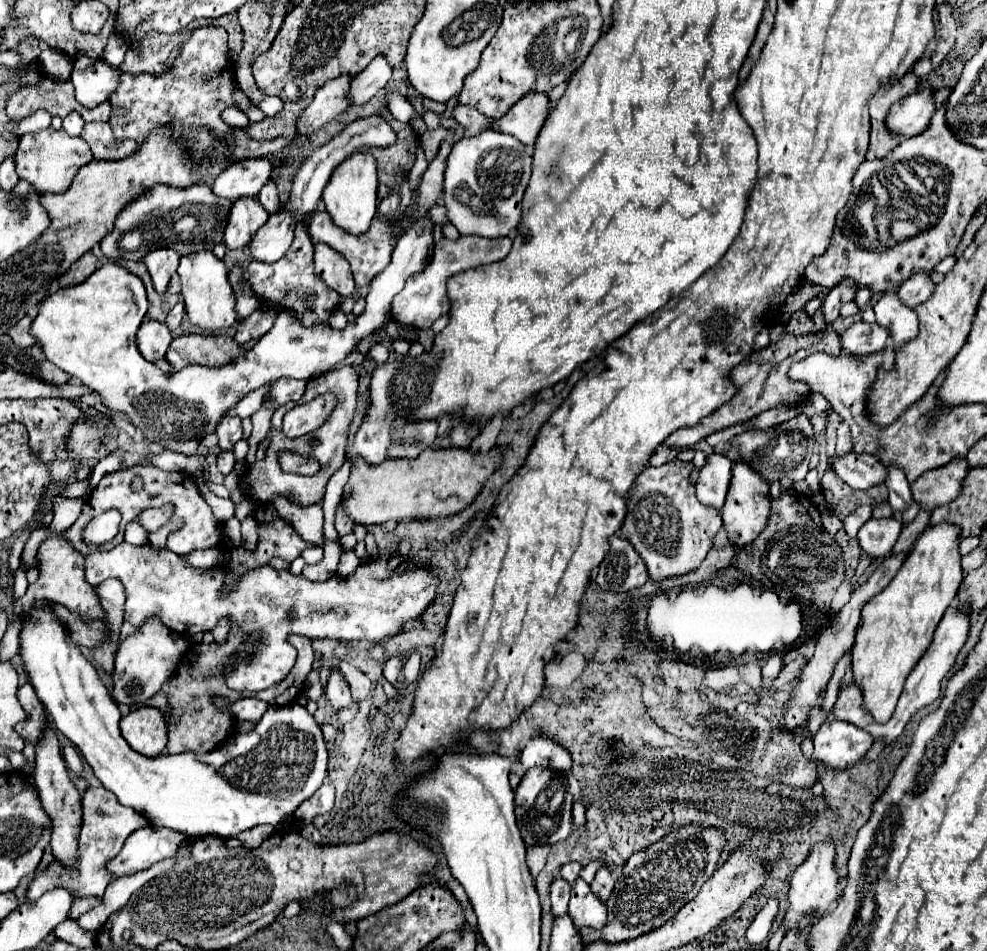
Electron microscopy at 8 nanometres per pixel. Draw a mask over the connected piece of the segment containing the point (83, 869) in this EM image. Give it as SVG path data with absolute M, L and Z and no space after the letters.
M88 787L84 797L82 797L82 831L80 831L80 867L78 871L70 871L62 867L60 863L50 863L46 871L38 873L36 879L30 883L26 897L28 899L38 899L44 891L50 891L54 887L66 887L68 891L78 891L82 897L90 895L102 895L108 883L112 881L112 875L106 873L104 865L112 857L118 855L122 849L126 837L134 833L136 829L142 829L148 825L148 819L140 815L138 811L124 807L118 803L118 799L106 791L104 787Z

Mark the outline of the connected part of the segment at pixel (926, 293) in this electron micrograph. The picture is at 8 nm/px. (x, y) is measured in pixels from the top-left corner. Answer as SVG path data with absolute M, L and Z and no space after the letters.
M920 271L920 273L914 273L906 283L902 283L902 287L898 289L898 297L902 303L914 309L926 299L930 299L930 293L934 293L934 287L936 285L932 283L930 275Z

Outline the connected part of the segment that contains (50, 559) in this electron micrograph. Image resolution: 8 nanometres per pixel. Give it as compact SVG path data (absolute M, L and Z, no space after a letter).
M48 531L48 537L40 543L40 549L38 549L38 571L40 571L40 577L36 583L28 585L28 591L22 599L14 601L14 617L22 619L26 615L26 611L32 609L34 601L54 601L54 603L60 603L64 605L66 609L70 609L72 613L76 615L82 615L84 619L106 619L106 611L102 611L102 605L98 603L98 593L96 593L96 587L90 587L90 583L86 583L86 573L84 573L84 561L86 557L76 551L72 547L72 543L66 539L64 531L60 533L54 533L54 531Z

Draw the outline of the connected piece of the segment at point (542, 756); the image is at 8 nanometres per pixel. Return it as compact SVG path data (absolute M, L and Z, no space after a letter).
M538 735L530 739L520 753L520 765L524 767L524 771L536 765L552 765L556 769L560 767L562 771L568 771L572 765L572 755L566 751L566 747L562 747L548 735Z

